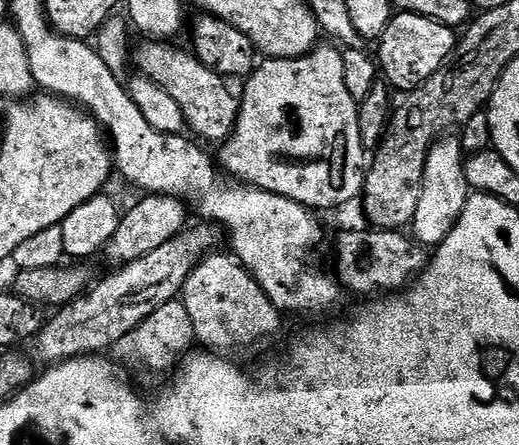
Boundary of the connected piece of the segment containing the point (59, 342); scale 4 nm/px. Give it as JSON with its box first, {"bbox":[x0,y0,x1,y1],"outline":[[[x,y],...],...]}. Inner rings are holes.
{"bbox":[37,226,220,365],"outline":[[[188,226],[165,241],[161,249],[153,249],[153,253],[145,253],[145,257],[137,257],[137,261],[132,263],[116,266],[112,275],[105,276],[100,283],[99,280],[92,282],[73,302],[58,308],[52,314],[55,316],[44,322],[37,336],[39,355],[44,364],[54,365],[79,355],[106,352],[103,351],[106,347],[107,350],[114,348],[115,343],[141,325],[149,313],[157,313],[161,305],[179,299],[189,273],[219,239],[220,232],[214,226],[199,226],[203,227]]]}

